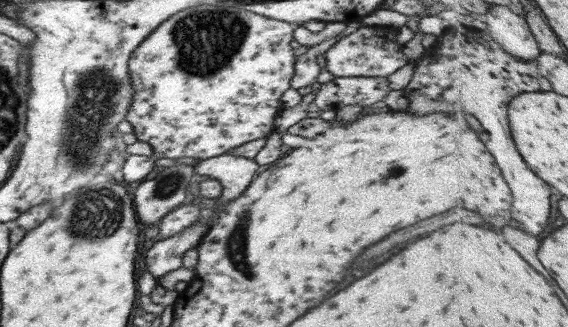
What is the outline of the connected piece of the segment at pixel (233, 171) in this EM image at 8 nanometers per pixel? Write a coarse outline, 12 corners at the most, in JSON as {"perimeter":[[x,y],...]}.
{"perimeter":[[228,153],[203,159],[199,175],[222,184],[216,210],[241,196],[260,164]]}

